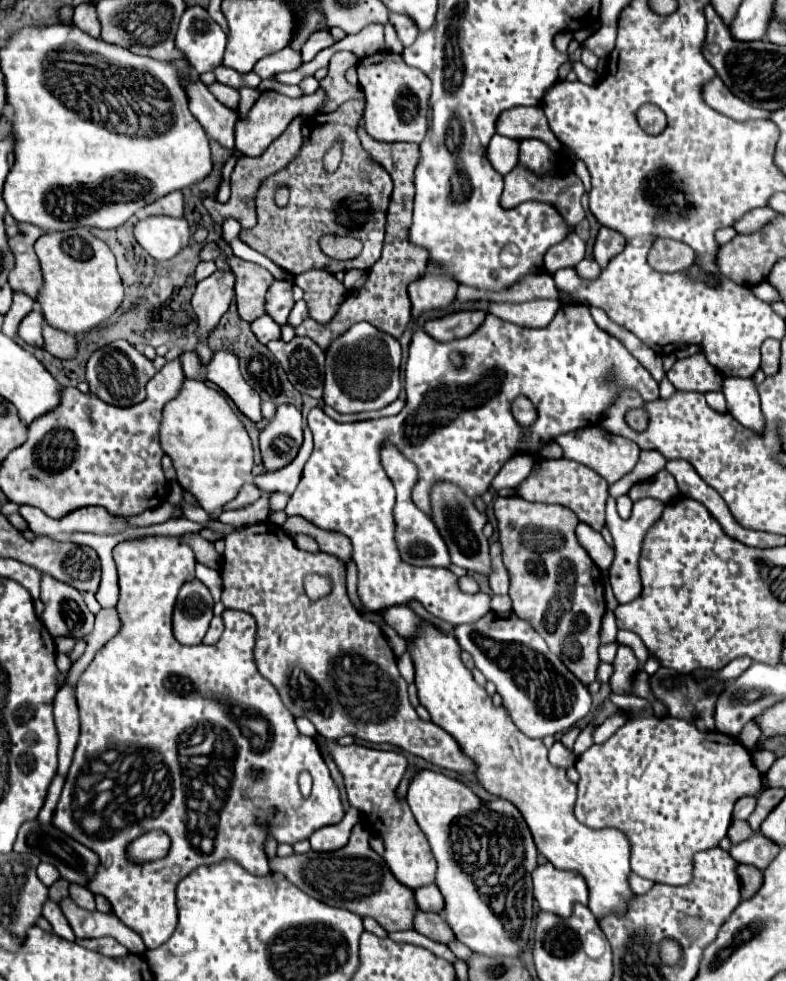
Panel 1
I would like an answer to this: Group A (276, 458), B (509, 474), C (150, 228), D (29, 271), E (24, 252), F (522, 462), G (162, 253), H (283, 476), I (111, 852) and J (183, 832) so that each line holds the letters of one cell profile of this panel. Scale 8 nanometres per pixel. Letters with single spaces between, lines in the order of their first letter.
A
B F
C G
D E
H
I J

